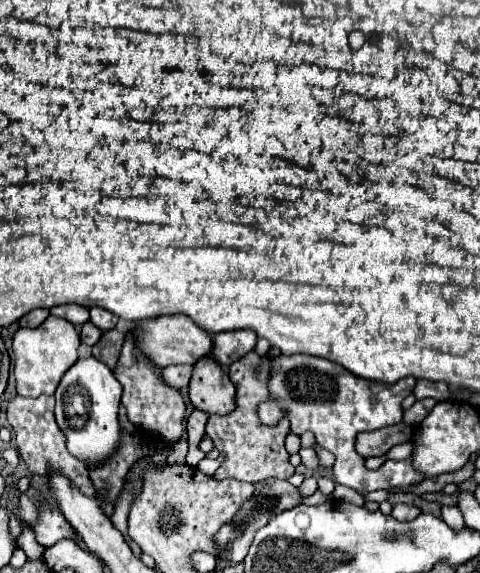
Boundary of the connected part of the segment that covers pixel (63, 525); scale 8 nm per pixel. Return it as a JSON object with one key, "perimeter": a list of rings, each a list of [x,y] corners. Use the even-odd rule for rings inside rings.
{"perimeter":[[[50,505],[40,509],[40,517],[38,517],[38,523],[34,525],[34,531],[36,531],[38,543],[44,545],[44,547],[50,547],[50,545],[54,545],[60,539],[78,537],[76,531],[64,521],[60,511],[52,509]]]}

